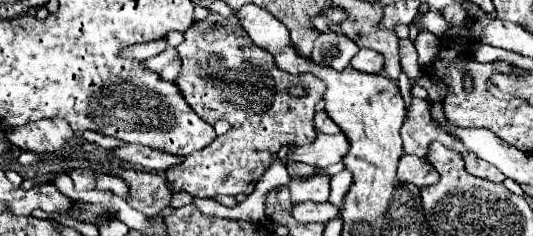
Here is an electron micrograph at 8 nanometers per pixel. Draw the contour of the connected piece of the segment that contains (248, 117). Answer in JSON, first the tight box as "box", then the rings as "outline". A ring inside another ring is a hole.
{"box":[166,18,324,198],"outline":[[[218,18],[214,24],[194,22],[184,42],[176,48],[182,58],[182,72],[190,72],[190,78],[178,78],[176,84],[182,90],[186,102],[198,116],[218,116],[228,120],[232,130],[216,138],[208,148],[186,156],[184,164],[166,172],[166,182],[174,192],[184,190],[198,198],[212,198],[216,194],[250,194],[272,164],[272,154],[282,144],[292,142],[296,146],[312,144],[316,130],[312,124],[314,106],[324,94],[324,82],[312,78],[312,74],[290,76],[282,72],[270,52],[258,48],[248,34],[240,28],[238,18]],[[302,84],[306,94],[296,100],[290,96],[290,88]]]}

